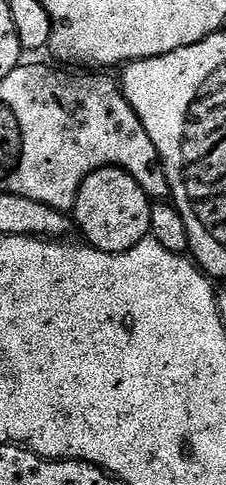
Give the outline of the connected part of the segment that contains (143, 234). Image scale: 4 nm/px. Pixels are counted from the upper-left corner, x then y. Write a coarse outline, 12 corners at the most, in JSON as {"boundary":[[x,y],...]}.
{"boundary":[[119,167],[80,185],[83,240],[124,253],[150,235],[150,196]]}

